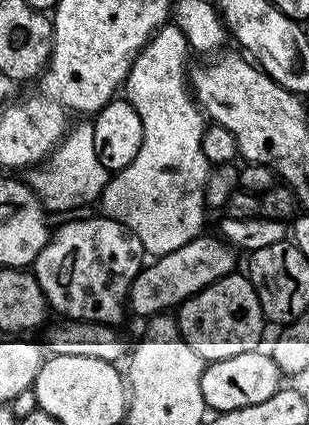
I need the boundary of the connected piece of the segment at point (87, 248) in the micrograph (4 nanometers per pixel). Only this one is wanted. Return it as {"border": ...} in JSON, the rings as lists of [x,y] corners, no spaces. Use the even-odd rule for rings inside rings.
{"border":[[[114,217],[77,218],[74,222],[65,222],[52,231],[48,244],[39,252],[31,267],[33,275],[39,280],[45,298],[50,307],[69,320],[101,322],[104,326],[116,327],[117,321],[127,314],[129,289],[143,267],[143,251],[139,236],[128,229],[124,221]]]}

